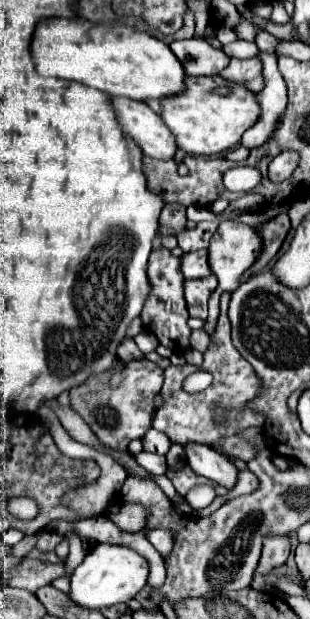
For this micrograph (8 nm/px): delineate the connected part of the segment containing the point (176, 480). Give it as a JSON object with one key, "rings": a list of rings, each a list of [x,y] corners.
{"rings":[[[184,466],[184,468],[178,470],[178,472],[168,470],[168,478],[172,480],[172,484],[174,484],[174,488],[176,488],[176,492],[178,492],[180,496],[186,496],[186,492],[188,492],[192,486],[196,486],[196,484],[216,486],[216,484],[212,484],[210,480],[206,480],[206,478],[202,478],[202,476],[198,476],[198,474],[194,474],[192,468],[188,468],[188,466]]]}

